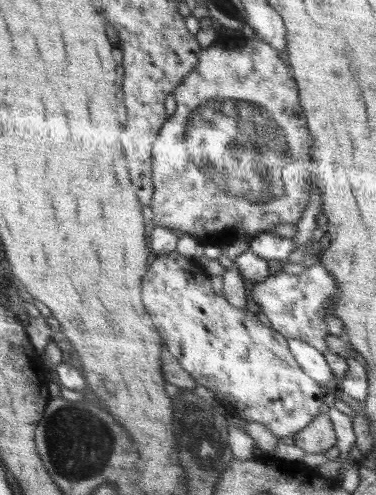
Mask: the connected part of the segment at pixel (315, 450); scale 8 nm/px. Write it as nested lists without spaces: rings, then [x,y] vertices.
[[[326,410],[293,434],[294,445],[303,449],[305,453],[318,454],[326,453],[336,446],[336,434],[333,423]]]

